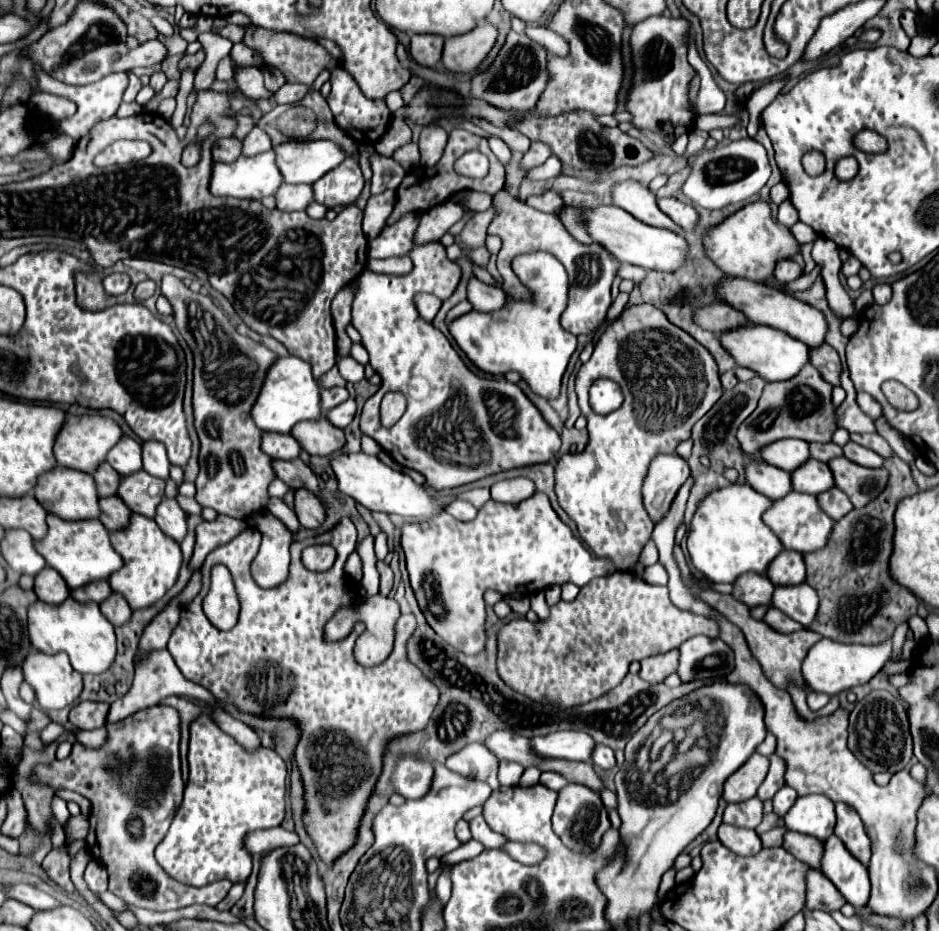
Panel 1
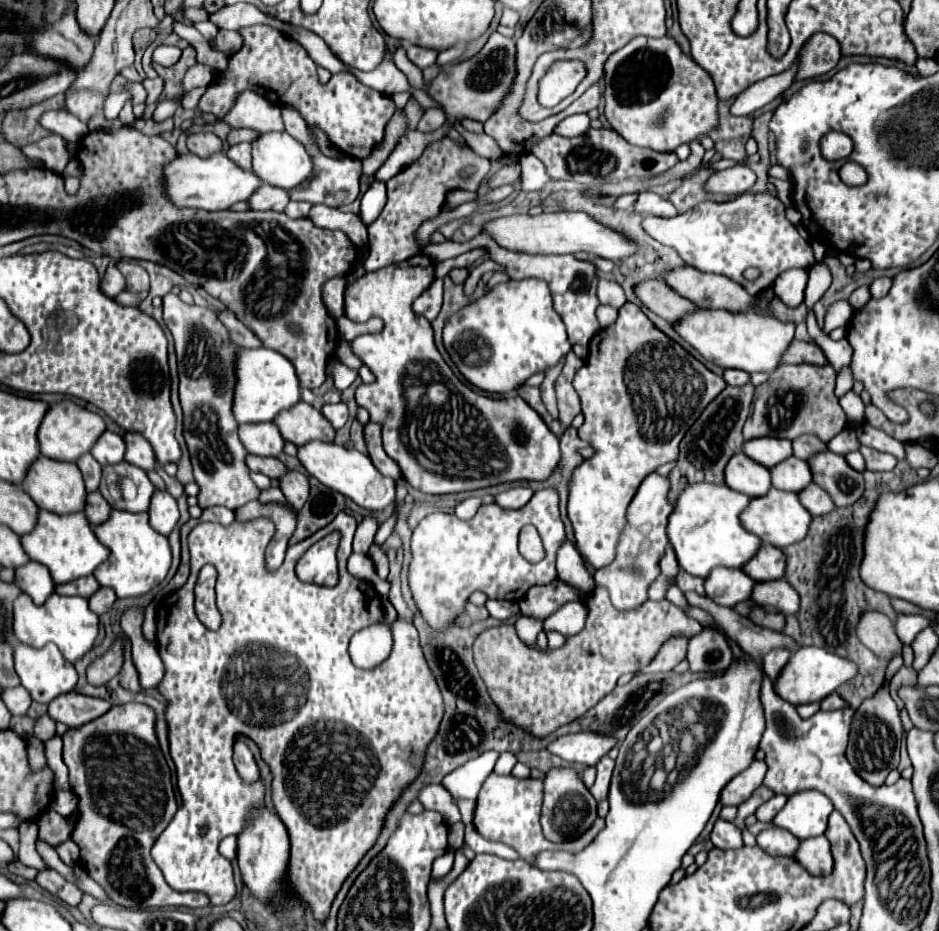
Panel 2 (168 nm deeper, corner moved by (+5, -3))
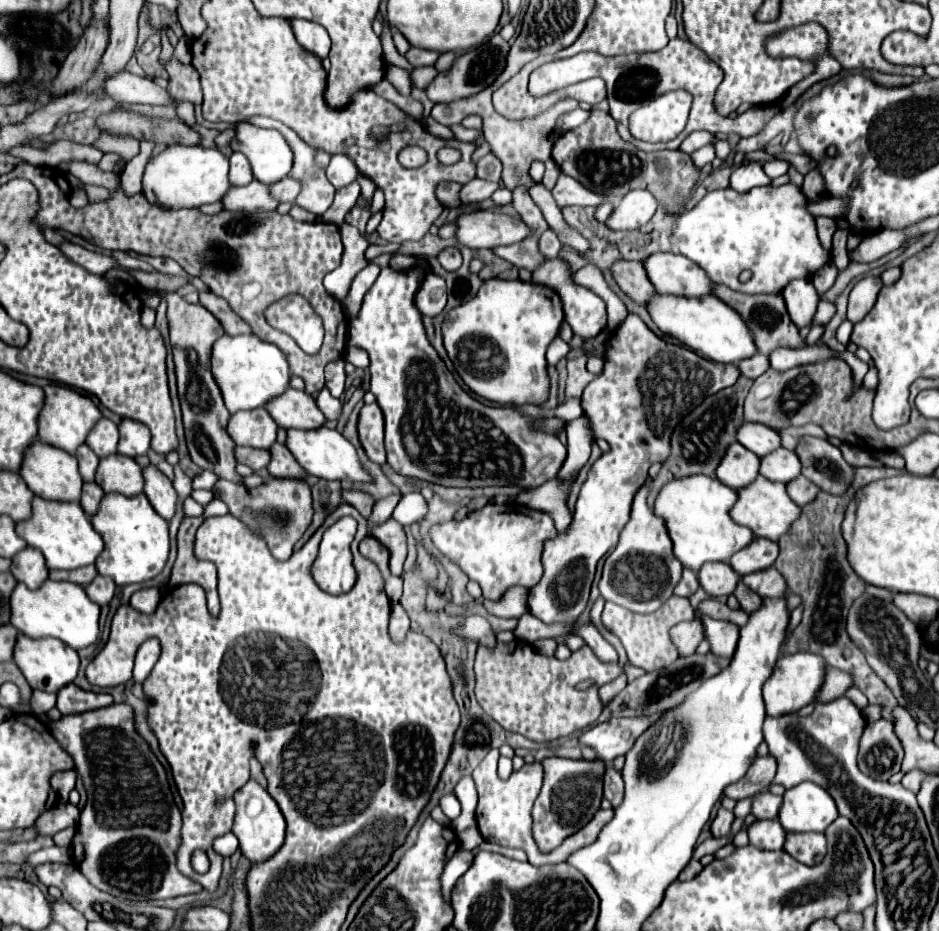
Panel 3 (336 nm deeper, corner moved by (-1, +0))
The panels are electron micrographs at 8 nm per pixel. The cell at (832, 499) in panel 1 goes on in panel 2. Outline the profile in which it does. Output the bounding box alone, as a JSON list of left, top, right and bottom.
[798,483,834,515]

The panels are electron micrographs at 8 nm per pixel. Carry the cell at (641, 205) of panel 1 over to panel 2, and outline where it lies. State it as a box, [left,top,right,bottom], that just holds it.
[642,193,814,295]

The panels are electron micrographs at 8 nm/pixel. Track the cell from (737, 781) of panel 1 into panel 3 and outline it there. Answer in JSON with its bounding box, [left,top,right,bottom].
[724,754,776,800]

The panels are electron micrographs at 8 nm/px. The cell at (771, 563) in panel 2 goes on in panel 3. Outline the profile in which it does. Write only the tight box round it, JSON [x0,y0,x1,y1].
[730,538,778,576]

